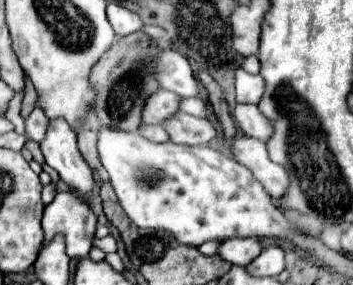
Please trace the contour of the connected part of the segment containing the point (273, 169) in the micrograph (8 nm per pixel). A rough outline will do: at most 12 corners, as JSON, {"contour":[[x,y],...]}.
{"contour":[[234,137],[230,149],[274,199],[286,195],[290,173],[268,157],[262,141]]}

